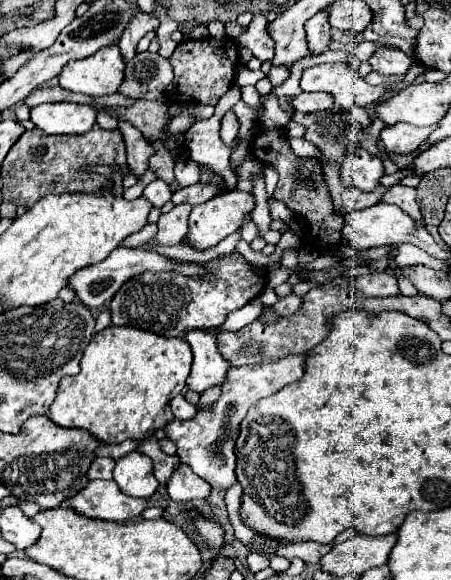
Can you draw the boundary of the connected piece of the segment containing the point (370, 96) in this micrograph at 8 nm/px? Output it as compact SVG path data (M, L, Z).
M348 62L318 64L304 70L300 88L304 92L330 92L334 96L334 106L340 110L348 110L354 104L366 108L384 94L382 86L366 84Z

